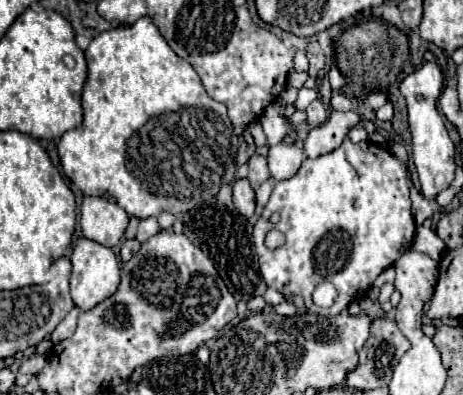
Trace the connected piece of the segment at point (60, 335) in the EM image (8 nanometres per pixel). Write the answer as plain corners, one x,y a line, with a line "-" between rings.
73,307
73,309
69,311
69,315
67,315
67,317
55,327
55,331
51,333
51,341
53,341
53,343
59,343
59,341
71,337
71,335
75,333
75,327
77,327
77,317
79,317
79,309

